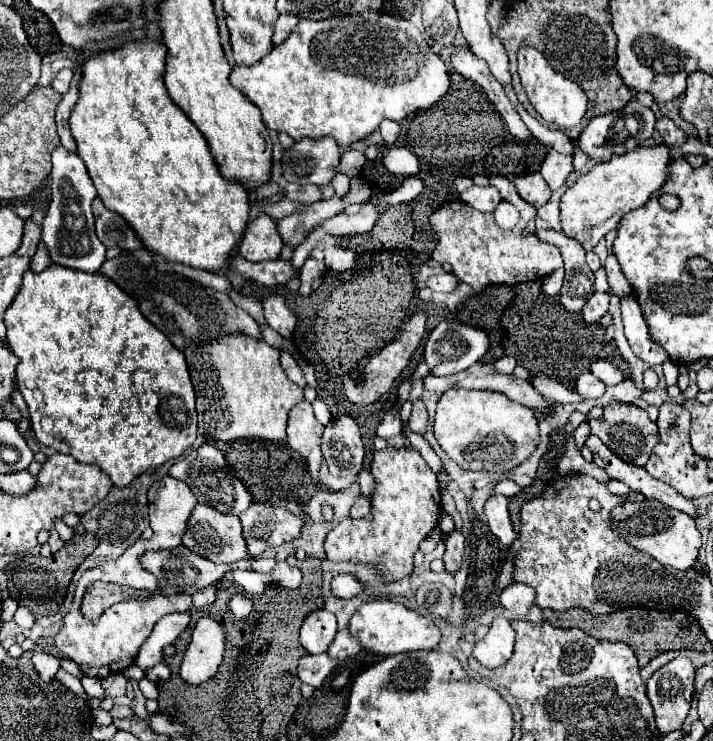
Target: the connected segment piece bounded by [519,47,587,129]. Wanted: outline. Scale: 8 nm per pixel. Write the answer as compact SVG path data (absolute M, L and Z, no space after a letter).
M521 47L519 49L519 77L521 83L535 107L535 111L547 121L555 123L559 127L575 127L581 123L581 119L587 113L587 97L581 85L567 81L561 73L555 73L553 67L547 63L547 59L533 47Z

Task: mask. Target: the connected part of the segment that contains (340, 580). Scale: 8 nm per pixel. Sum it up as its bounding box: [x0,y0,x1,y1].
[331,573,367,599]

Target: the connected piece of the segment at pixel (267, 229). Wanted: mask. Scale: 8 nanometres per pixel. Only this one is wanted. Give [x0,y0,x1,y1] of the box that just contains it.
[239,213,283,261]

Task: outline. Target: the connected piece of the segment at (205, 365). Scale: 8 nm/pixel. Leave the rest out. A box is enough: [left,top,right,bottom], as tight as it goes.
[185,337,303,445]

